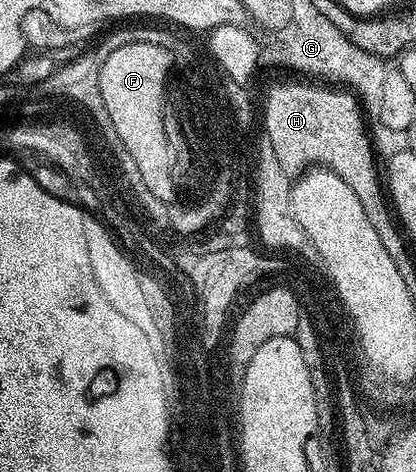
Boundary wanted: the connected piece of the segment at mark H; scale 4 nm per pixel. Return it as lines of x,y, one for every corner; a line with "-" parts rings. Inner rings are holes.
289,84
281,86
268,92
267,99
263,102
263,127
262,133
269,136
269,144
273,144
273,156
277,156
277,164
281,164
281,168
290,176
298,176
308,169
312,164
322,164
326,169
332,170
337,176
341,176
341,180
345,180
345,184
349,184
349,188
353,188
353,192
357,195
357,200
361,200
361,208
365,208
365,216
369,216
369,224
373,224
373,228
377,228
377,236
381,236
381,244
387,243
389,234
400,234
400,227
397,225
396,219
393,217
392,207
389,205
388,195
385,193
384,183
381,181
381,170
375,167
375,154
371,151
371,138
367,135
367,126
363,123
365,119
364,111
361,109
361,103
354,93
348,92
343,88
324,88
319,84

